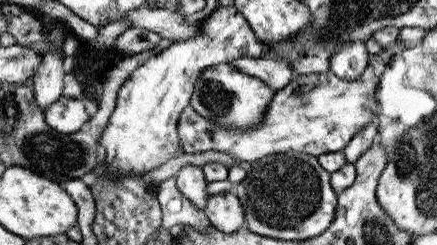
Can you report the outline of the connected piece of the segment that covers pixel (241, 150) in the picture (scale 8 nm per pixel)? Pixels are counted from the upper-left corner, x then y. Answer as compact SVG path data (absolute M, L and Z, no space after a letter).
M367 68L357 80L343 80L329 71L327 74L307 74L295 77L273 95L267 114L259 125L251 129L225 129L217 123L199 115L190 105L181 111L177 130L181 140L181 149L187 154L201 152L223 152L235 160L255 163L265 155L293 152L307 153L313 156L328 152L342 151L349 141L377 118L375 99L378 72Z

